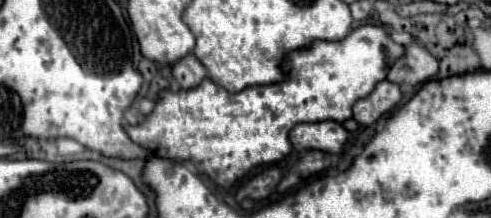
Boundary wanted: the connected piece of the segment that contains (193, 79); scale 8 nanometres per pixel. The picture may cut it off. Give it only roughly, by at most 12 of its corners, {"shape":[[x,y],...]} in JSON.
{"shape":[[194,54],[172,66],[184,90],[196,88],[206,78],[206,68]]}

